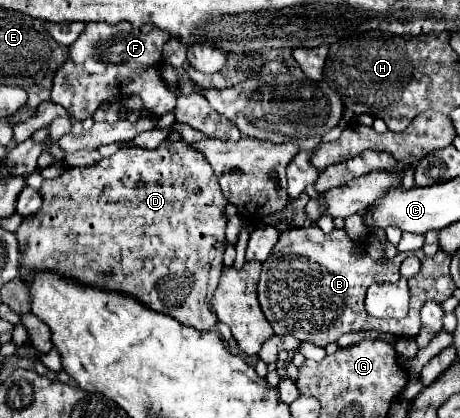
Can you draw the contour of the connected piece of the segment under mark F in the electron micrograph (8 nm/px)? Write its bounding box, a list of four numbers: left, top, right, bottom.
[51,24,177,120]

